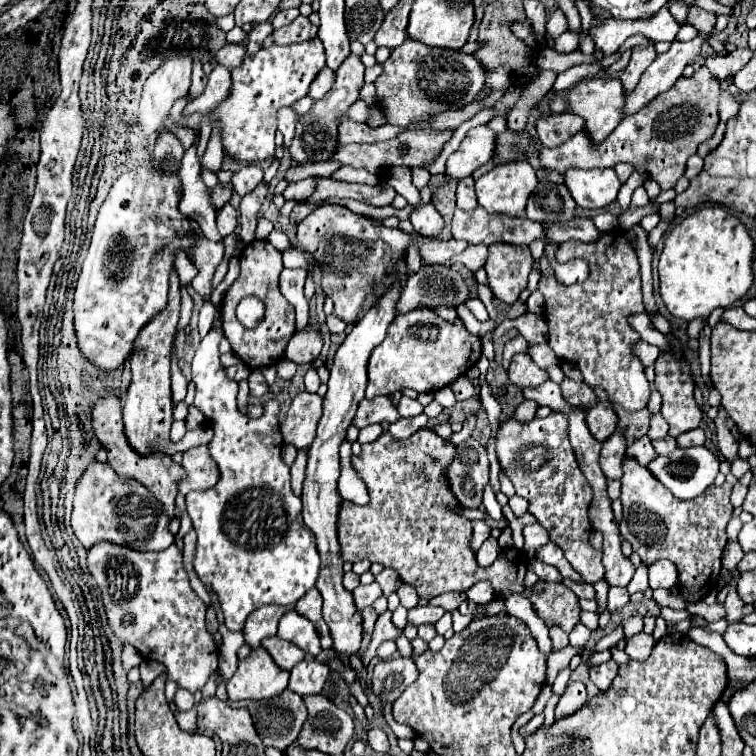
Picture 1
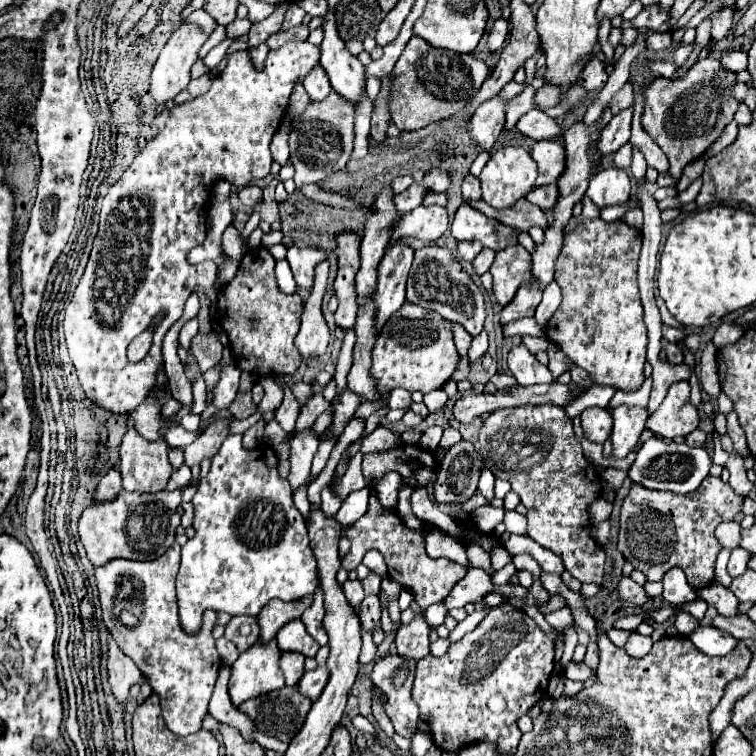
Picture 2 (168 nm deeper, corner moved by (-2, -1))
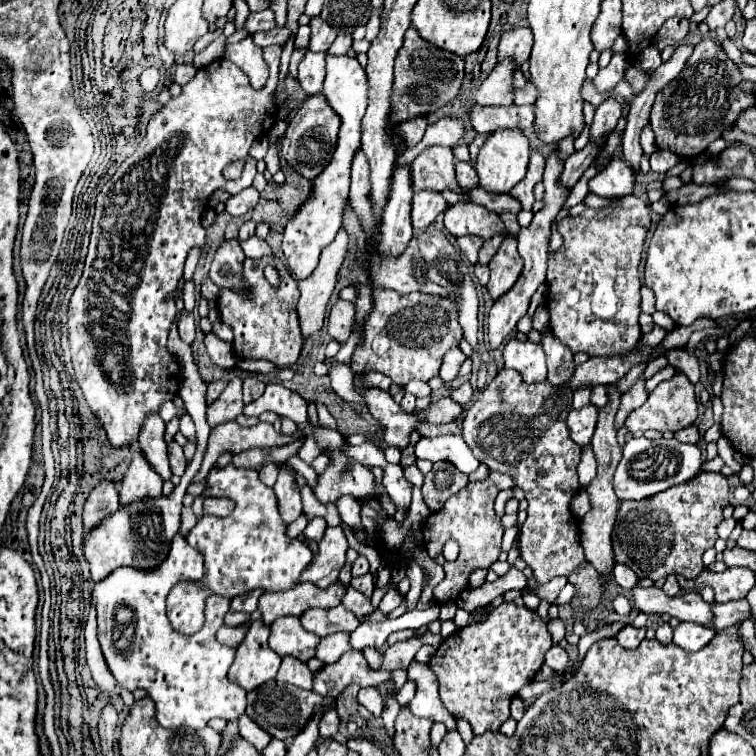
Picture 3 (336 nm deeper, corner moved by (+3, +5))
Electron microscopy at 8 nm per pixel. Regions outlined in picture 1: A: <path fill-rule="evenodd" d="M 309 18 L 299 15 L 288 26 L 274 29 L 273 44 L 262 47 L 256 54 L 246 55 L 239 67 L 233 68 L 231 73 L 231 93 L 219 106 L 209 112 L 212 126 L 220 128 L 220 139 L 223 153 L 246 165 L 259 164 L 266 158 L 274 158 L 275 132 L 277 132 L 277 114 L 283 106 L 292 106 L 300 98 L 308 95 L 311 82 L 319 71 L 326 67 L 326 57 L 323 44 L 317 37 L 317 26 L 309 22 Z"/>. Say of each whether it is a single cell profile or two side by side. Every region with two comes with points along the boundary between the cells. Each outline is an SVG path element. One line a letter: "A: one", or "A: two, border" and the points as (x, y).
A: two, border (316, 37), (295, 43), (274, 43)

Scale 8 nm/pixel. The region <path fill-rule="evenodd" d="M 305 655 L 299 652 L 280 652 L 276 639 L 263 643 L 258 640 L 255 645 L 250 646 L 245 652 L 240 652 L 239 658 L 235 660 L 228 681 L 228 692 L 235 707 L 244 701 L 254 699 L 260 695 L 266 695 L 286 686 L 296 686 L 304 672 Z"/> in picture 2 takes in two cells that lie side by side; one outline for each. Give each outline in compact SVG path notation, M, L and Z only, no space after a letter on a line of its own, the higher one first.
M276 639L269 641L269 643L263 643L258 640L247 651L240 652L239 658L233 663L231 676L228 681L228 692L233 705L238 707L244 701L286 687L279 661L280 650L279 646L277 646Z
M280 652L279 666L285 678L286 686L296 686L304 672L305 655L299 652Z

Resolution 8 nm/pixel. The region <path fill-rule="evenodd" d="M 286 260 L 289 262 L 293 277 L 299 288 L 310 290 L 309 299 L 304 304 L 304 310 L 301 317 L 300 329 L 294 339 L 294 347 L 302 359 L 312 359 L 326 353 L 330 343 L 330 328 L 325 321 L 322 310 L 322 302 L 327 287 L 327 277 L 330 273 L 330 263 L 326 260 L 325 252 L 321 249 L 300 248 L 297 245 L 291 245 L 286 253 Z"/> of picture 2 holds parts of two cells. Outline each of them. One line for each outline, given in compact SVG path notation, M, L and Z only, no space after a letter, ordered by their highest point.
M293 244L287 250L286 260L297 286L310 290L313 287L315 266L326 260L326 254L321 249L300 248Z
M327 260L318 263L314 270L313 287L309 299L304 304L300 329L294 339L294 347L302 359L312 359L326 353L330 343L330 328L325 321L322 302L327 287L330 263Z

